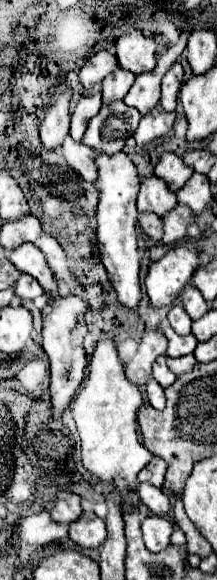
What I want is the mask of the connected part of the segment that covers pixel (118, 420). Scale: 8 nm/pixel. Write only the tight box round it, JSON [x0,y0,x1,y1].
[72,340,152,510]

